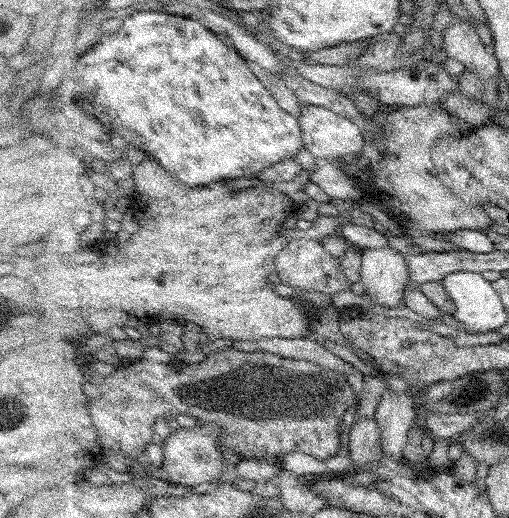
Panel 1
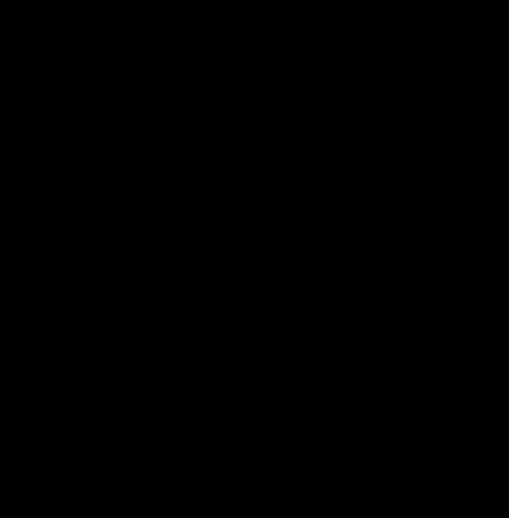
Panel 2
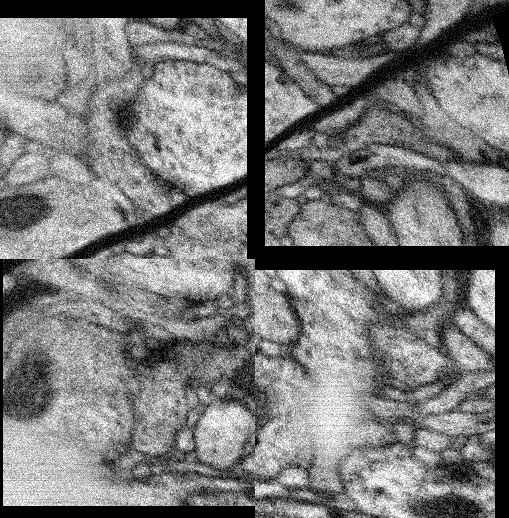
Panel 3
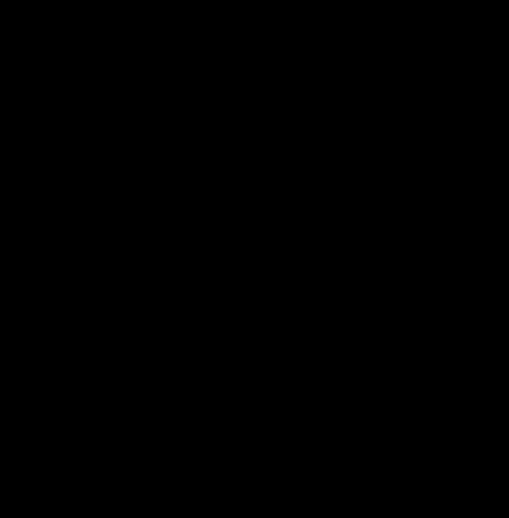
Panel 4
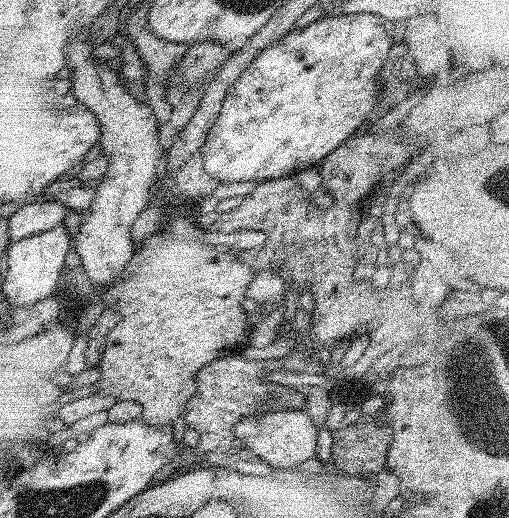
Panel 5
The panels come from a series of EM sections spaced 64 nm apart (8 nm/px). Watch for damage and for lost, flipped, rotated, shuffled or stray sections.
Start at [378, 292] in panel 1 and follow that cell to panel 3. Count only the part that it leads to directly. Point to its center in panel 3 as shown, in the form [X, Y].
[431, 231]

